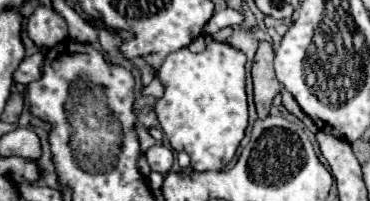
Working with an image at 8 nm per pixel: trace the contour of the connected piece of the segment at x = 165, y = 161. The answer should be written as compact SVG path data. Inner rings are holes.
M153 146L145 152L145 156L147 156L147 162L149 162L153 172L167 174L173 166L173 152L165 146Z

